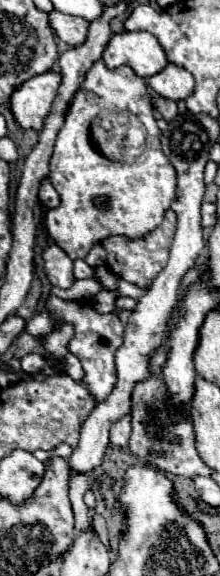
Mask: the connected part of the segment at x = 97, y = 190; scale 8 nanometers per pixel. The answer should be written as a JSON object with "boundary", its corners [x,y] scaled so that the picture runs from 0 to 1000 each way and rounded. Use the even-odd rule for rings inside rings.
{"boundary":[[[464,104],[427,108],[427,115],[400,122],[382,146],[355,153],[355,160],[336,163],[309,194],[300,194],[300,208],[282,226],[264,229],[255,240],[255,253],[245,253],[245,267],[227,278],[227,316],[255,326],[255,333],[282,344],[282,354],[255,365],[218,365],[209,372],[209,396],[227,413],[245,417],[245,424],[264,424],[327,451],[345,448],[391,448],[409,431],[427,424],[445,424],[445,417],[473,417],[509,406],[573,406],[591,413],[636,413],[655,406],[673,406],[682,399],[700,399],[736,378],[745,368],[773,361],[782,347],[800,344],[800,295],[773,285],[773,278],[736,267],[727,260],[727,222],[709,219],[709,205],[700,205],[700,188],[691,188],[691,170],[664,149],[664,139],[636,135],[627,128],[609,128],[609,122],[591,122],[591,115],[545,115],[545,118],[482,118],[482,111]],[[455,191],[582,191],[600,198],[618,198],[636,205],[636,212],[655,215],[655,229],[664,229],[664,260],[600,281],[518,281],[491,278],[436,253],[427,243],[409,236],[409,215],[436,205],[436,198]],[[445,340],[482,340],[491,344],[491,361],[445,361],[427,354],[427,344]]]}

